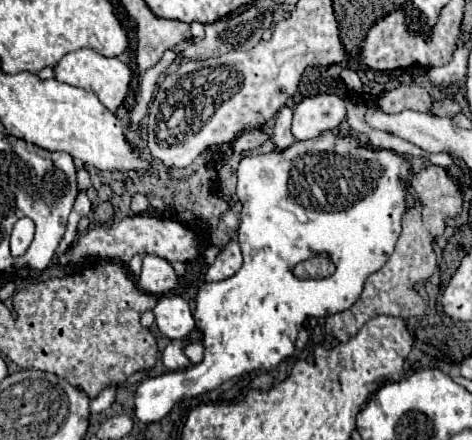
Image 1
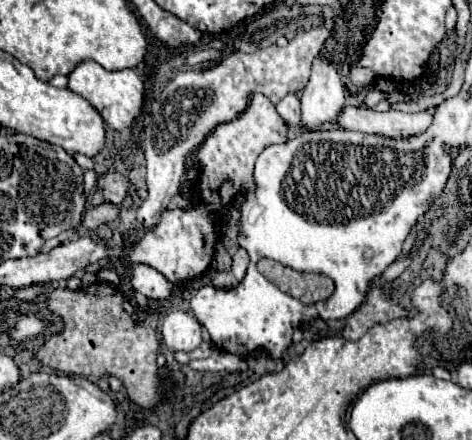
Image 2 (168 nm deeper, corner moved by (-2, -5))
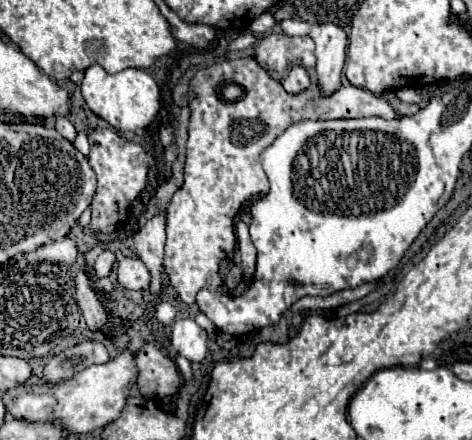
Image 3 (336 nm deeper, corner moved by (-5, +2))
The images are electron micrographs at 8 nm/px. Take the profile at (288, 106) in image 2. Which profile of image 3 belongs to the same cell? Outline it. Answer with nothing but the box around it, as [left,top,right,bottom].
[282,66,310,94]

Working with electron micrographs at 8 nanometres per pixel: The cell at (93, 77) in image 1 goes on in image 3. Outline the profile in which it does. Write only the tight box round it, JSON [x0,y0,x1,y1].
[80,66,162,132]

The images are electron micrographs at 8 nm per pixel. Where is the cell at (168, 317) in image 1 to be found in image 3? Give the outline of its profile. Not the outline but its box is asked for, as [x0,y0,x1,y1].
[172,318,208,362]

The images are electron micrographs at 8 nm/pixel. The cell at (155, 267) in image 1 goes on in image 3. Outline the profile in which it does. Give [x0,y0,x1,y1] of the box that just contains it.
[116,258,150,290]

